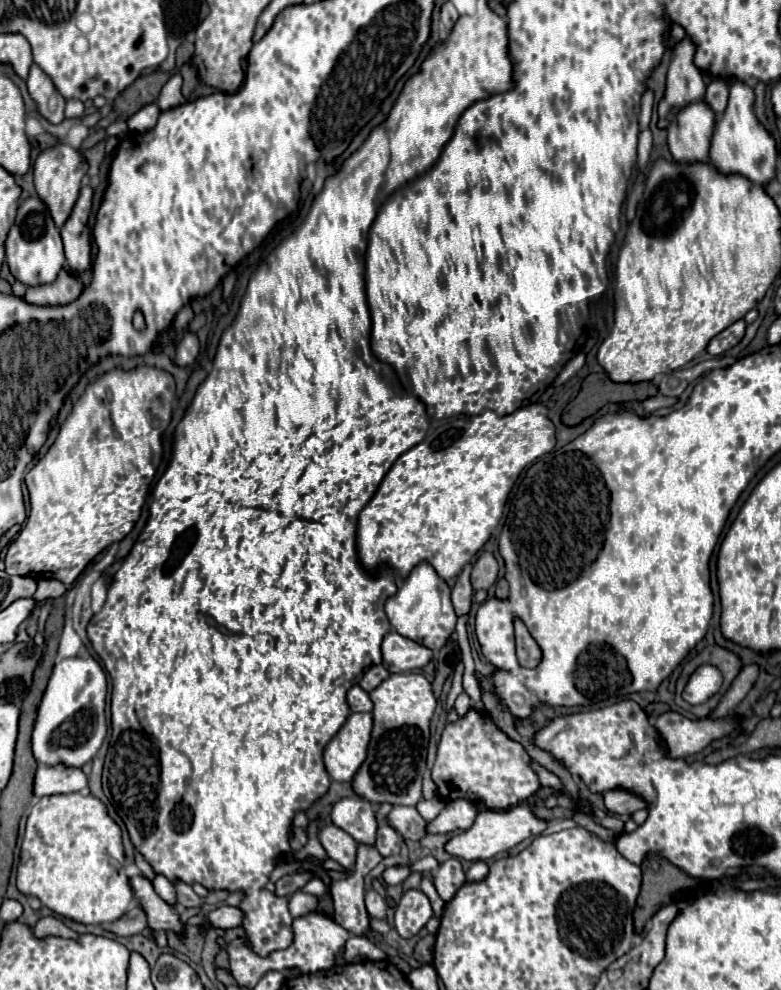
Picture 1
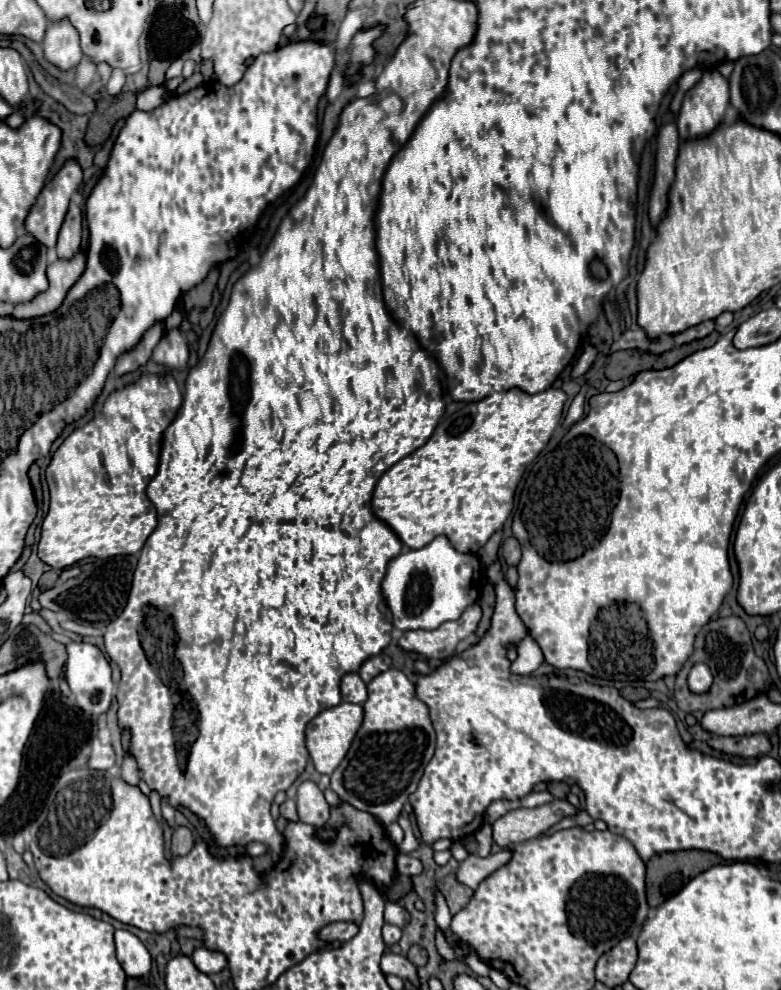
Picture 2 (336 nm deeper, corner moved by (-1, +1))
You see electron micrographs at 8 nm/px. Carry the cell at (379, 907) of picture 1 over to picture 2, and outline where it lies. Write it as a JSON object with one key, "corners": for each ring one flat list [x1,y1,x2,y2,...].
{"corners":[[333,922,333,924,325,926,325,928,319,932,319,936,321,936,325,942,335,942,335,940,347,942,347,940,351,940,357,932,359,932,359,924,355,924,355,922]]}

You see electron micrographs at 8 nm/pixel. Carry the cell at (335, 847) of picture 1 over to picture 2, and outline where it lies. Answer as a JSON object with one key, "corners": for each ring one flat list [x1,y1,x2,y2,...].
{"corners":[[303,782,297,788,297,810,299,810,301,822,311,824,315,828,327,826,331,818,331,808,325,802,323,792,313,782]]}

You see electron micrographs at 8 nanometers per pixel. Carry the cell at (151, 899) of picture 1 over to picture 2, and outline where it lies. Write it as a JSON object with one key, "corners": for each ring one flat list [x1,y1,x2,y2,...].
{"corners":[[195,948,193,952,193,964,203,972,203,974,215,974,221,972,227,966,227,958,221,952,209,950,209,948]]}

